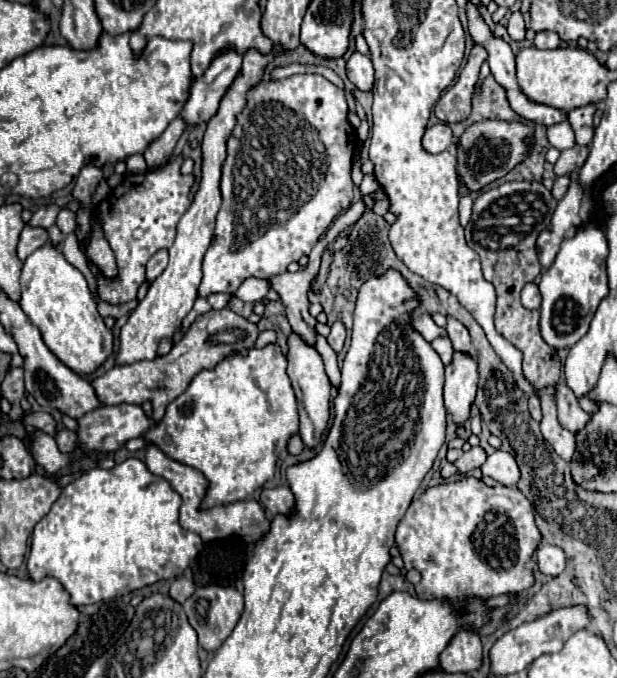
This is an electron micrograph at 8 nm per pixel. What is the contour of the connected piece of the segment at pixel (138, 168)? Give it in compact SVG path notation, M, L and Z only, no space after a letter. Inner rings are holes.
M142 154L130 156L126 160L126 164L128 164L128 172L132 172L132 174L138 174L138 172L144 172L146 170L146 162L144 162L144 156Z

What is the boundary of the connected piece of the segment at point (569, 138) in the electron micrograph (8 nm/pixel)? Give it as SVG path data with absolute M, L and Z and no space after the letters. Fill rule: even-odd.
M562 120L562 124L552 124L548 126L548 140L554 148L566 150L574 146L574 132L568 120Z

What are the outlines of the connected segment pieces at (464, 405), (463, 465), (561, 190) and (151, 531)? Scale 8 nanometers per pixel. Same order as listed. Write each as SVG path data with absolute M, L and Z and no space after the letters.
M454 352L454 360L446 366L444 384L444 408L456 426L462 426L470 418L478 388L478 364L470 354Z
M476 446L476 448L470 448L468 452L464 452L462 458L458 458L454 462L454 466L458 468L458 476L464 476L466 472L480 468L484 464L484 460L486 460L486 452L480 446Z
M558 176L558 178L554 180L554 186L552 186L552 196L554 196L556 200L560 200L560 198L566 194L568 184L570 184L570 178L566 178L566 176Z
M128 458L110 470L92 468L66 484L52 510L34 526L26 560L29 577L56 578L70 594L70 604L74 606L90 604L90 598L92 602L112 600L158 580L178 578L202 550L202 538L178 524L178 508L180 496L172 490L170 482L150 474L144 462L136 458Z

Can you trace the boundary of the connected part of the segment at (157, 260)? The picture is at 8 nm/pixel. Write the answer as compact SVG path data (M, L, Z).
M158 250L146 264L146 282L156 280L162 274L162 270L166 268L166 264L168 264L168 252L166 250Z

